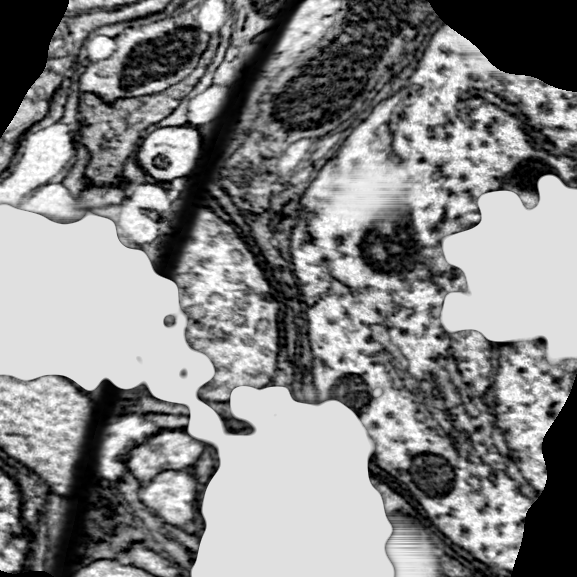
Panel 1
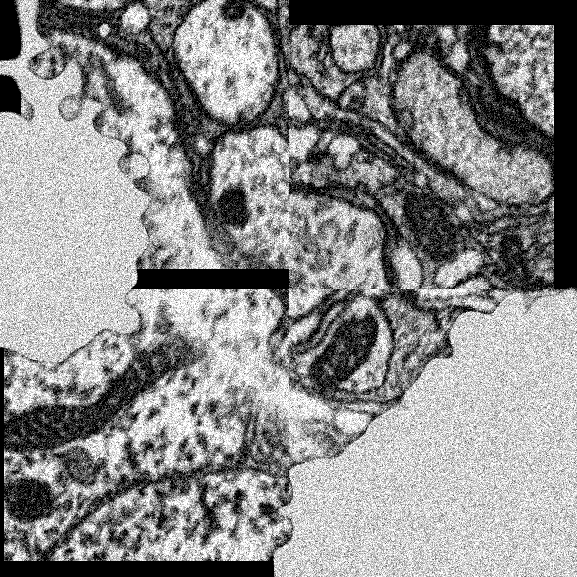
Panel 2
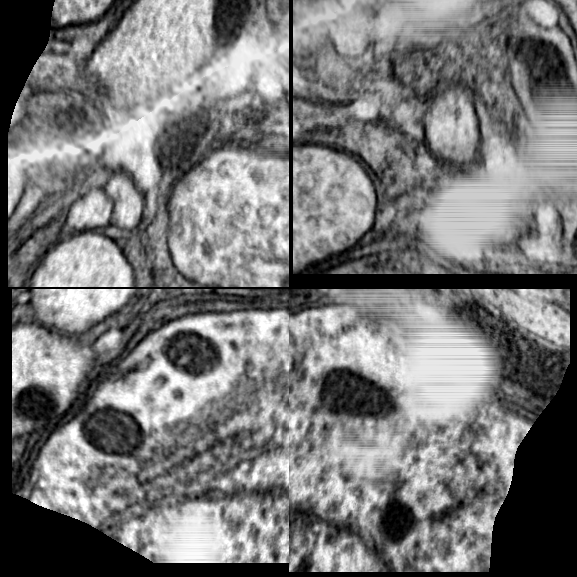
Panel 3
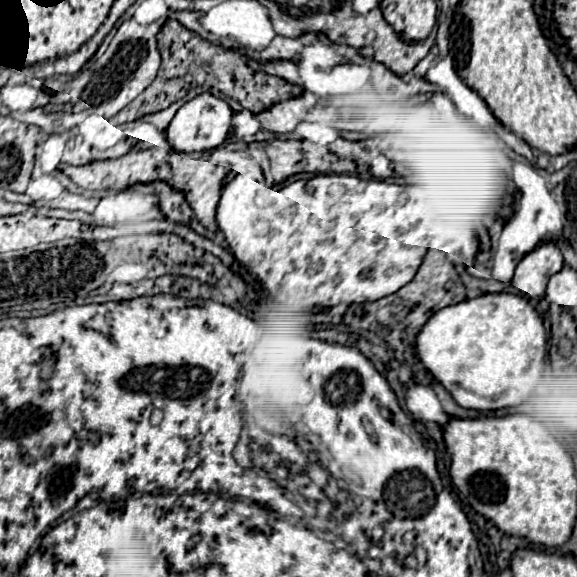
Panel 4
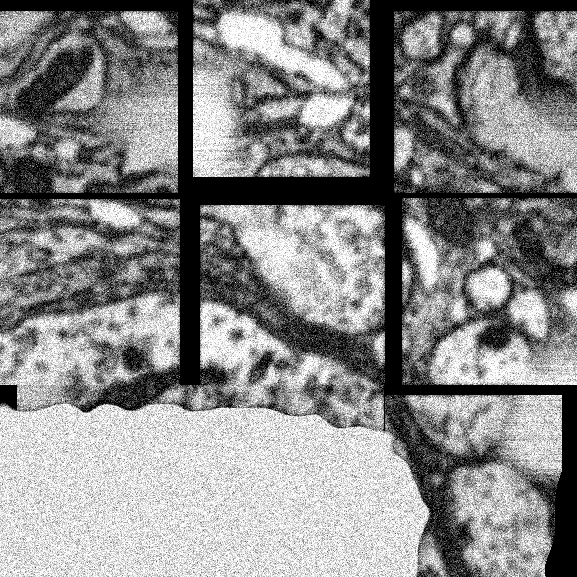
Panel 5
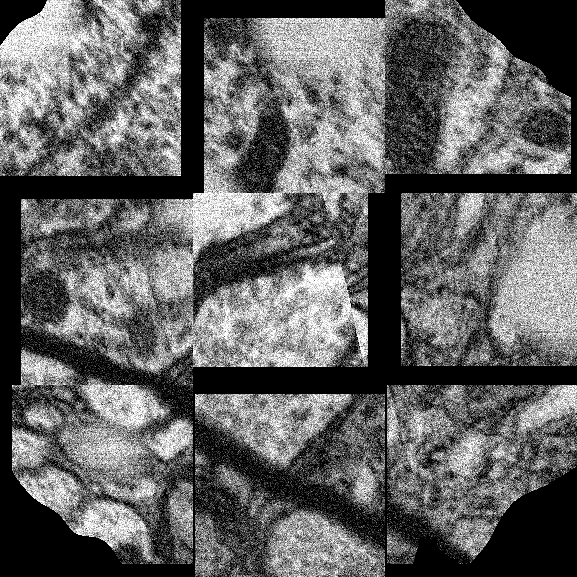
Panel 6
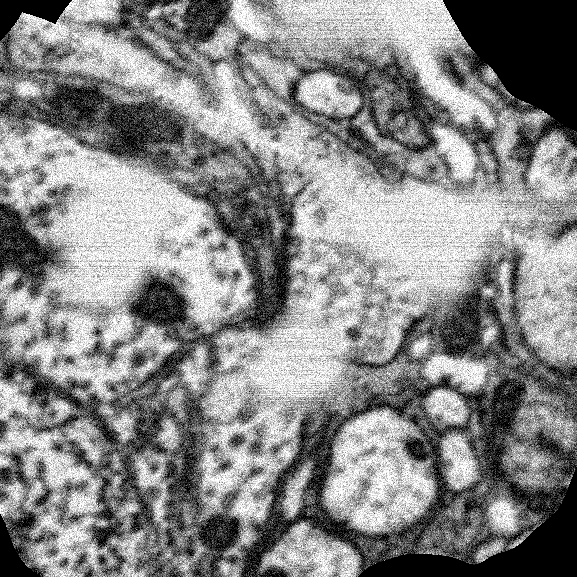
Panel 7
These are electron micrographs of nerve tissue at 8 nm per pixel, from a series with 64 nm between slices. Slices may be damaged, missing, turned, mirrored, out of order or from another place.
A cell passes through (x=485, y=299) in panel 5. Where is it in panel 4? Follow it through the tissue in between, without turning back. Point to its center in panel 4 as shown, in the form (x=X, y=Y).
(x=532, y=273)

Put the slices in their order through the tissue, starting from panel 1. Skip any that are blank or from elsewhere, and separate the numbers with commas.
1, 3, 4, 6, 7, 2, 5

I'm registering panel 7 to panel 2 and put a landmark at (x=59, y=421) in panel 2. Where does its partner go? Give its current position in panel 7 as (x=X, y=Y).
(x=6, y=228)

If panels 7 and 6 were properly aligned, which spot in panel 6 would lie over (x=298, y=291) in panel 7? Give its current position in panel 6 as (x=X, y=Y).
(x=234, y=299)

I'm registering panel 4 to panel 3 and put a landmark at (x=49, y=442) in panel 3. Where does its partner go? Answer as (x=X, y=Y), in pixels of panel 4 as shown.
(x=464, y=519)

